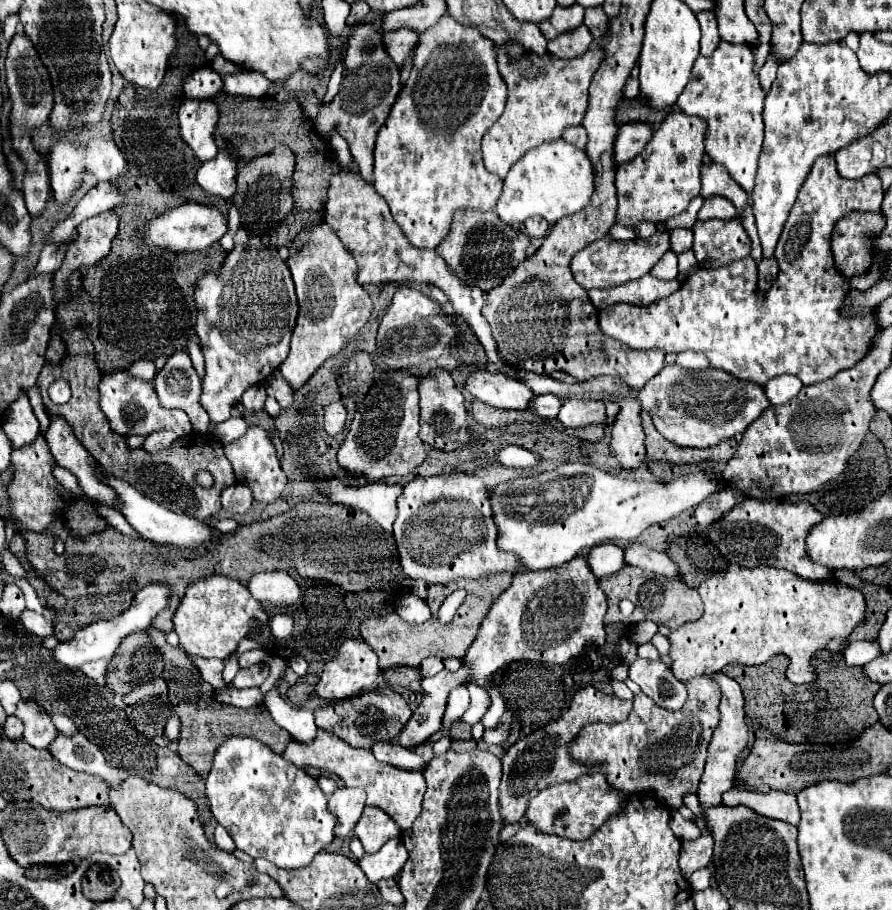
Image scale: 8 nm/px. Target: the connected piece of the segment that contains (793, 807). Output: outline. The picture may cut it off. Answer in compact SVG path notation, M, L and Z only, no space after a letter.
M732 787L730 791L726 791L722 795L722 801L724 801L724 805L742 803L760 815L780 819L790 825L798 825L798 821L800 821L800 809L798 809L796 797L792 793L784 793L784 791L754 793L754 791L746 791L740 787Z

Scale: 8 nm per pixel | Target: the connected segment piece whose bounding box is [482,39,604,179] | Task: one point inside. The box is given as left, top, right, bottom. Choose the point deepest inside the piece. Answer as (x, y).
(545, 96)

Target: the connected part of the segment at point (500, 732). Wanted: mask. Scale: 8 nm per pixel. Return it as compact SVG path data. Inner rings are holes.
M496 727L496 729L486 729L486 731L484 731L484 737L482 737L482 741L490 743L490 745L492 745L492 743L500 745L500 743L504 743L506 735L508 735L508 727Z

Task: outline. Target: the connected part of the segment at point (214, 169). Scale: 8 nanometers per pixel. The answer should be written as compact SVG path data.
M220 151L216 159L200 165L196 181L204 191L230 199L236 193L236 159Z

